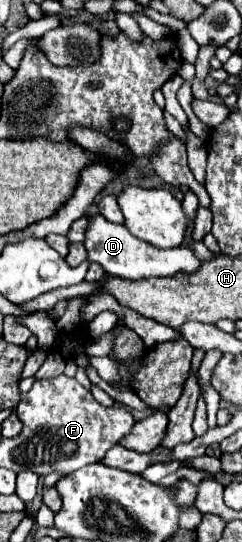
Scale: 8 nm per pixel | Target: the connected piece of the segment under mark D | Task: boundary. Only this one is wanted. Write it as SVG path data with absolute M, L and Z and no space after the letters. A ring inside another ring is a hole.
M101 214L89 216L83 244L87 248L91 262L101 264L107 274L131 278L131 280L153 278L153 276L173 276L177 272L195 272L201 264L189 248L181 248L181 246L171 248L171 250L155 248L155 246L135 238L123 224L113 224L107 218L103 218Z

